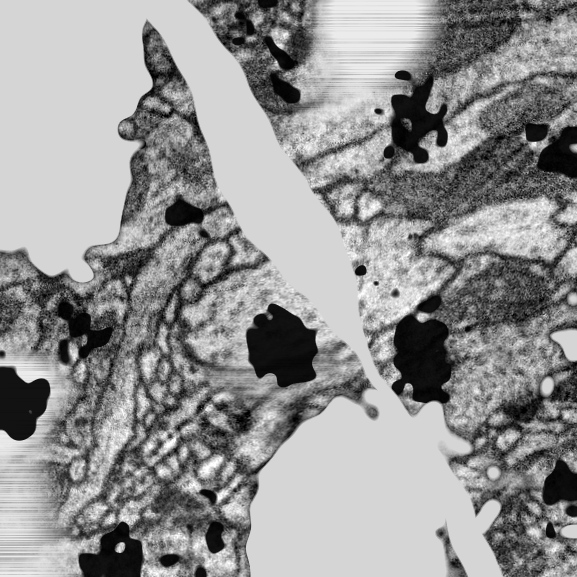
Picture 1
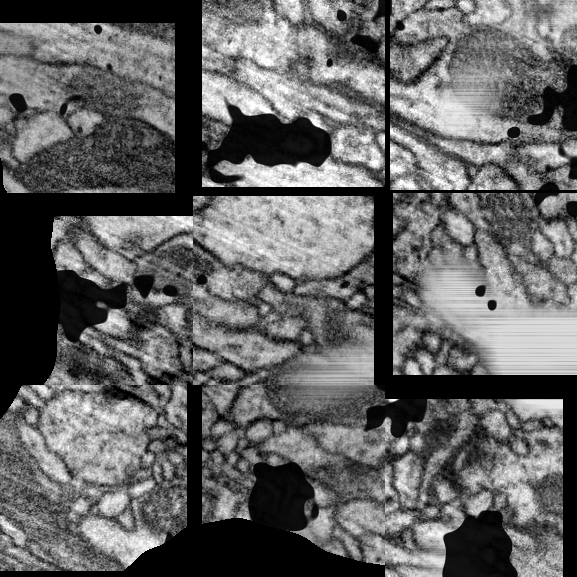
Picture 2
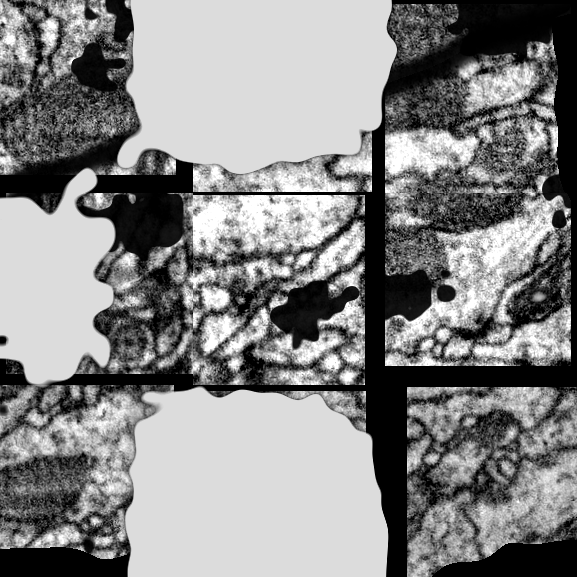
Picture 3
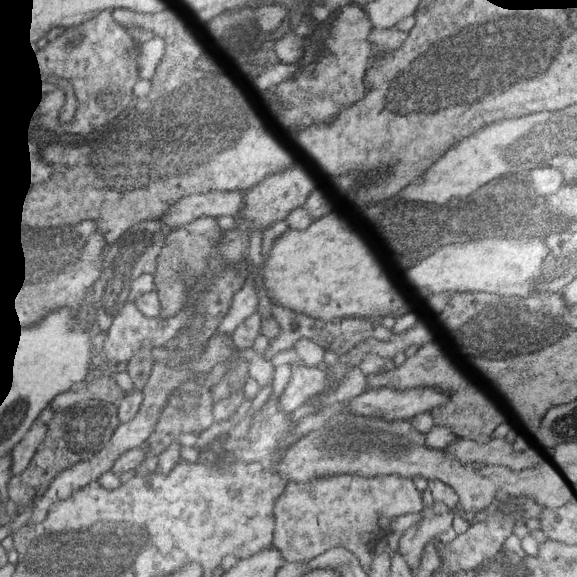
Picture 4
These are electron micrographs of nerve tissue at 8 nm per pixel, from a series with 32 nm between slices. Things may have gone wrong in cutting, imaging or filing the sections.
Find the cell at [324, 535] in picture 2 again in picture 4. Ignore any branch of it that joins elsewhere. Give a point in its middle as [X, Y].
[350, 512]

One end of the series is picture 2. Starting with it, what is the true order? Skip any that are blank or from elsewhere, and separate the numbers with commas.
2, 1, 4, 3

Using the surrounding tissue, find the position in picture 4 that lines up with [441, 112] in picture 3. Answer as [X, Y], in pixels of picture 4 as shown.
[509, 225]

